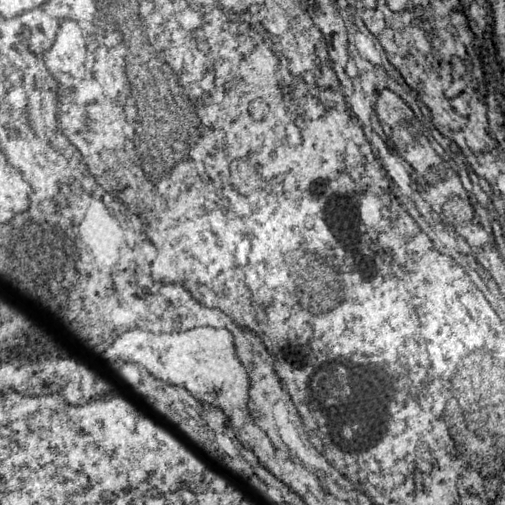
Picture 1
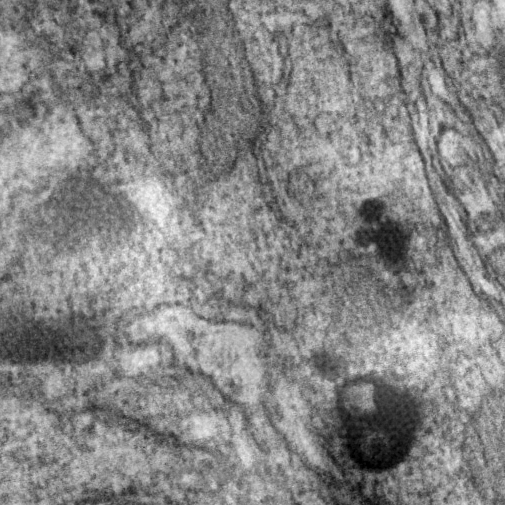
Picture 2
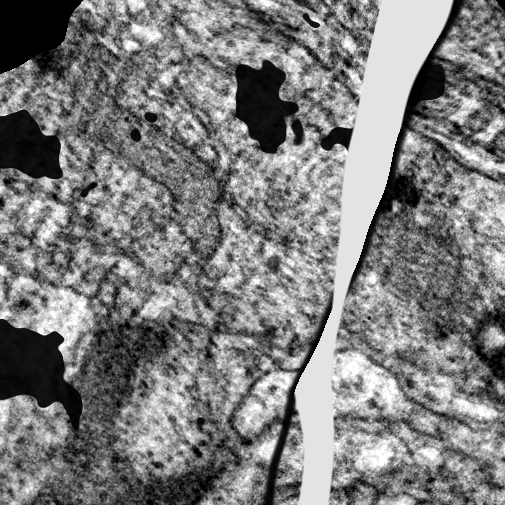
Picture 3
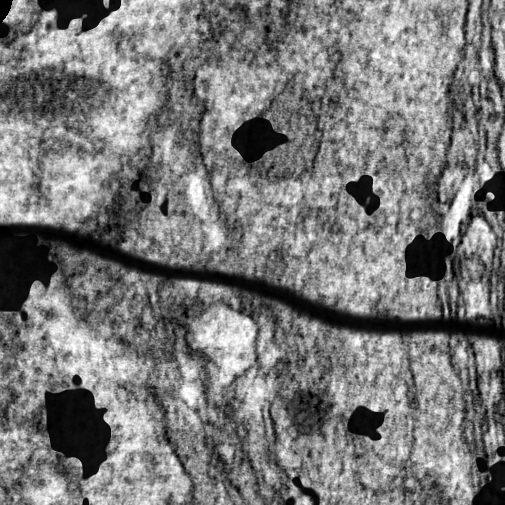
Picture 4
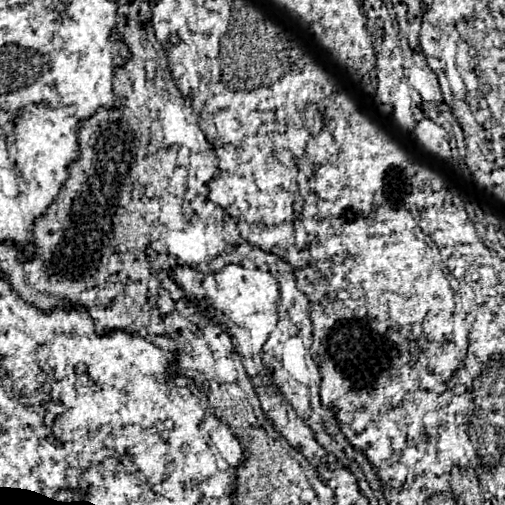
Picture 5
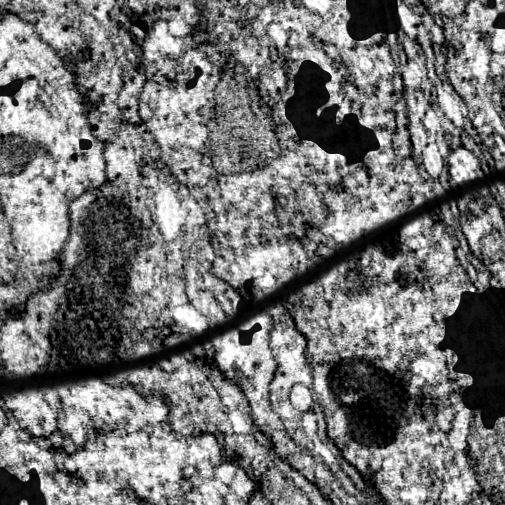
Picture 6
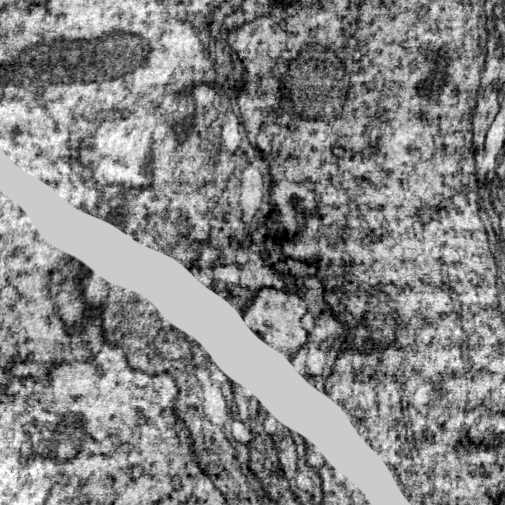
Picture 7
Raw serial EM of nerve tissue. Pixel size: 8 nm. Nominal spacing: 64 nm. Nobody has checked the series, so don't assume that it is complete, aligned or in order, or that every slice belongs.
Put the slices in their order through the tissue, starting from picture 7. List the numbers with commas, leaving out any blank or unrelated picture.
7, 4, 5, 6, 1, 2, 3

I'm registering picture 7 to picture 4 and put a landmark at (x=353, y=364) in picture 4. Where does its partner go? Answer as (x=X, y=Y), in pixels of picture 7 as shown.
(x=405, y=333)

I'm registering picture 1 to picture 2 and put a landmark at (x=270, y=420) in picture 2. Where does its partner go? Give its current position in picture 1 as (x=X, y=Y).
(x=249, y=419)

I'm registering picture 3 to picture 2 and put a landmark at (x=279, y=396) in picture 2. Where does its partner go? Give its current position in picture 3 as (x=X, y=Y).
(x=423, y=385)

